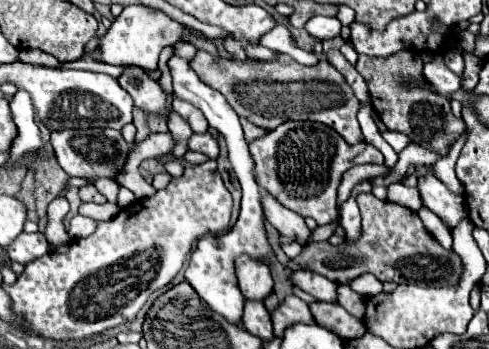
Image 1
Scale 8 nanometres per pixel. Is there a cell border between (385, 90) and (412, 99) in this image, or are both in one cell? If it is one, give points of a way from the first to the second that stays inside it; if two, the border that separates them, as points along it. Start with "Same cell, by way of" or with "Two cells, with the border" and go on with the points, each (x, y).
Same cell, by way of (399, 93)

